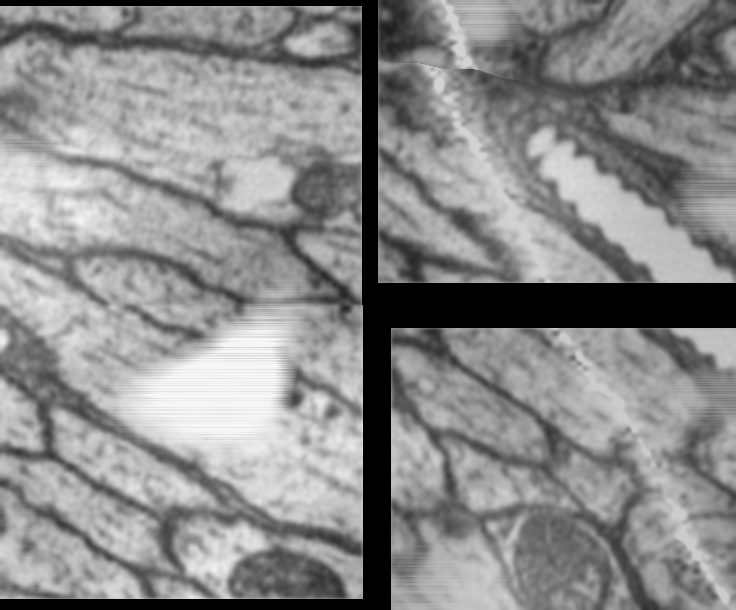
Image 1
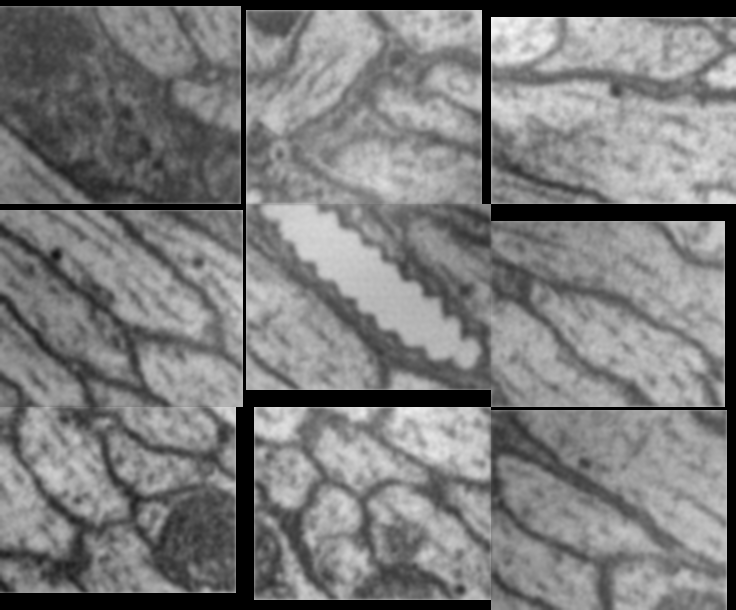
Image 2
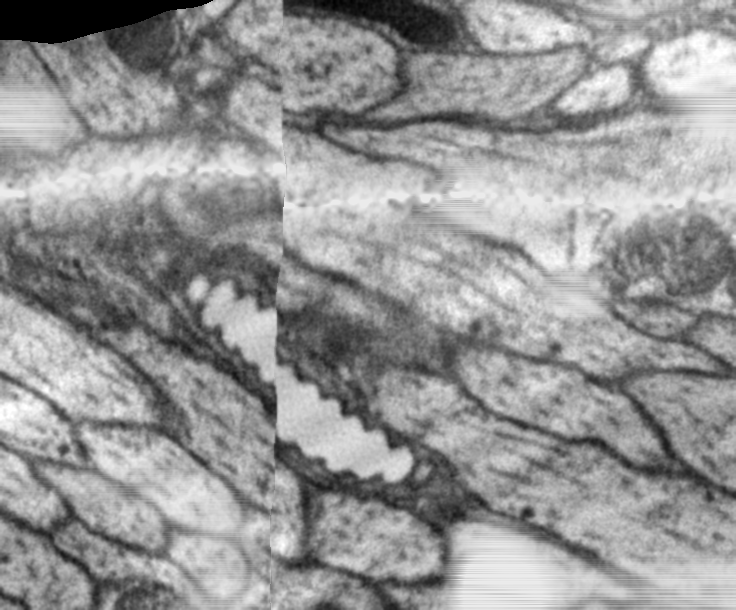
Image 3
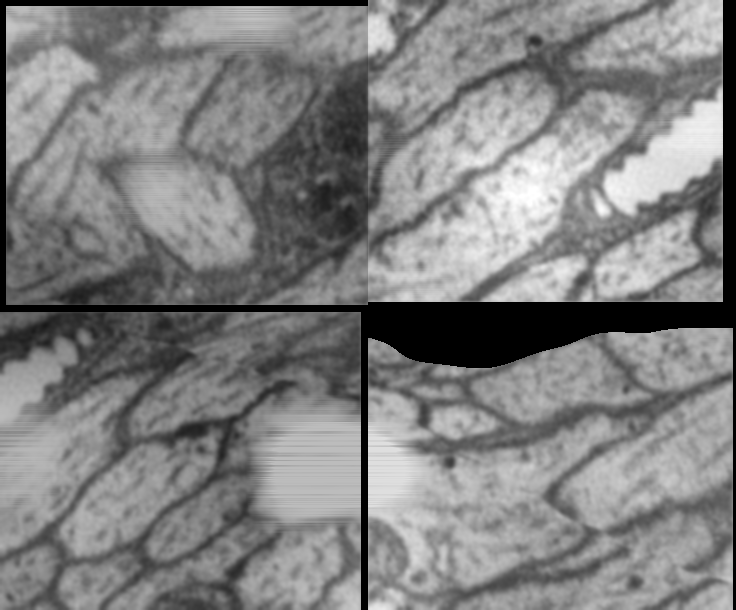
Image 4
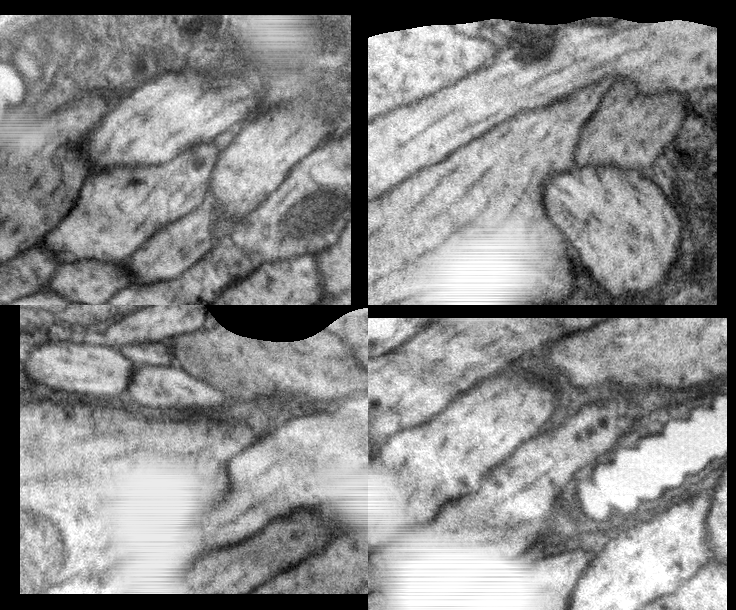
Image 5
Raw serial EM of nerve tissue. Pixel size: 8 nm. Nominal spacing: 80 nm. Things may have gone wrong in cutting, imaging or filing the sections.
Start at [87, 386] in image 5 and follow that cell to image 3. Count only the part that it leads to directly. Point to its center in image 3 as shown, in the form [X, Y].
[706, 62]

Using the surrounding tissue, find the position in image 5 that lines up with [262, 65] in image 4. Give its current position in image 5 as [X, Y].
[647, 75]

